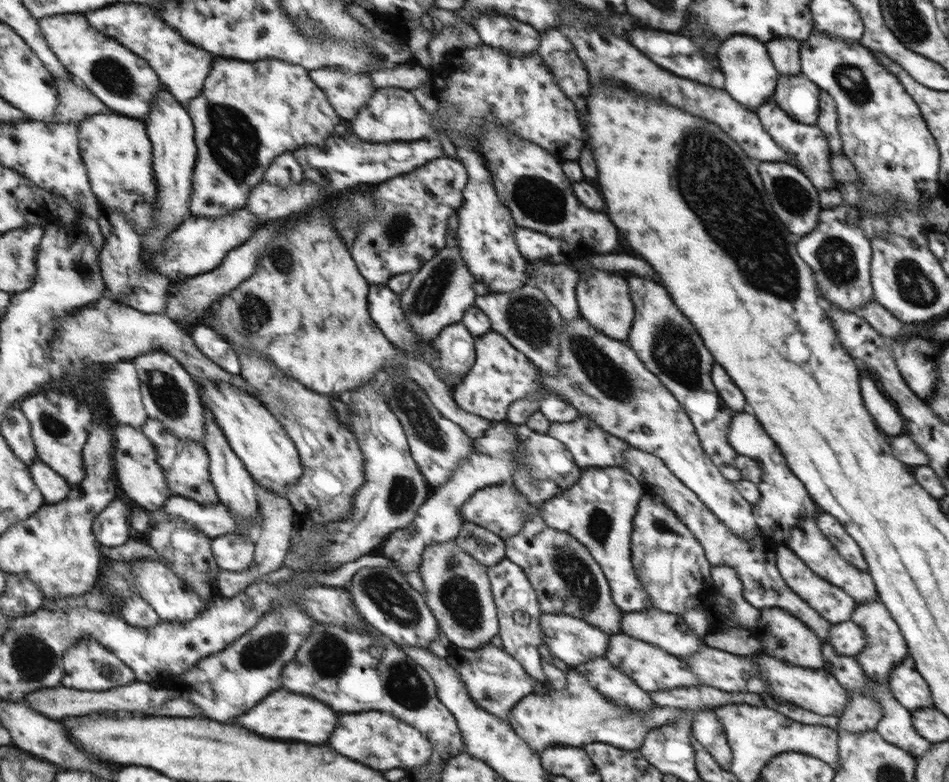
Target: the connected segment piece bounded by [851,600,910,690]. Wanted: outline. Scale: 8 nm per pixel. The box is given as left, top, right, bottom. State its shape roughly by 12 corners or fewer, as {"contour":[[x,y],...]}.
{"contour":[[880,600],[861,602],[851,620],[866,633],[854,655],[871,682],[889,690],[891,670],[910,654]]}

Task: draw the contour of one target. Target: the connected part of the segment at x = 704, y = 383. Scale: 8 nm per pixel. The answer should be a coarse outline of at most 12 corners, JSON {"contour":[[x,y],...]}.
{"contour":[[632,274],[626,343],[677,398],[730,481],[735,412],[703,337],[660,282]]}

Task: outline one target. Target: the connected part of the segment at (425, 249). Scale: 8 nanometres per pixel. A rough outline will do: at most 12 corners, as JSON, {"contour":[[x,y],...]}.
{"contour":[[440,157],[372,189],[354,242],[386,285],[446,244],[466,166]]}

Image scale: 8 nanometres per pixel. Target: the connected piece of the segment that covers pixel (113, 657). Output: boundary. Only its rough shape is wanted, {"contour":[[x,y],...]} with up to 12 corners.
{"contour":[[83,640],[65,654],[65,686],[107,691],[136,671],[107,645]]}

